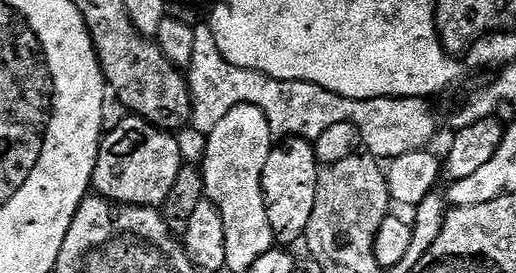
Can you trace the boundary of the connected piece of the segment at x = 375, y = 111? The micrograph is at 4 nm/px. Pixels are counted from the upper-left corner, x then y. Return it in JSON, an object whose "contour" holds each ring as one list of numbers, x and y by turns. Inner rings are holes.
{"contour":[[210,27,195,28,193,58,186,73,191,86,190,127,200,134,211,132,233,110,233,106,252,104,265,114,275,138,299,136,302,140,314,141,329,126,337,122,349,122,357,126,362,147,380,161,390,162,406,152,417,152,428,147,435,136,435,116,426,99,418,96,386,96,372,100,341,98,316,84,300,80,274,80,249,68,238,68,230,64,217,50]]}

